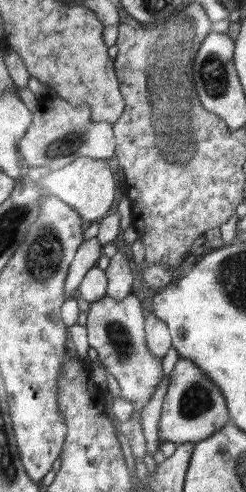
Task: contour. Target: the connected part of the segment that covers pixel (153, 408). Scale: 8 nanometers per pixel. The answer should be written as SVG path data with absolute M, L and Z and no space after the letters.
M169 375L163 376L161 383L157 386L153 398L149 400L149 404L141 409L141 426L146 439L146 451L155 456L155 451L159 449L160 432L158 425L162 413L162 406L165 396L168 392Z

